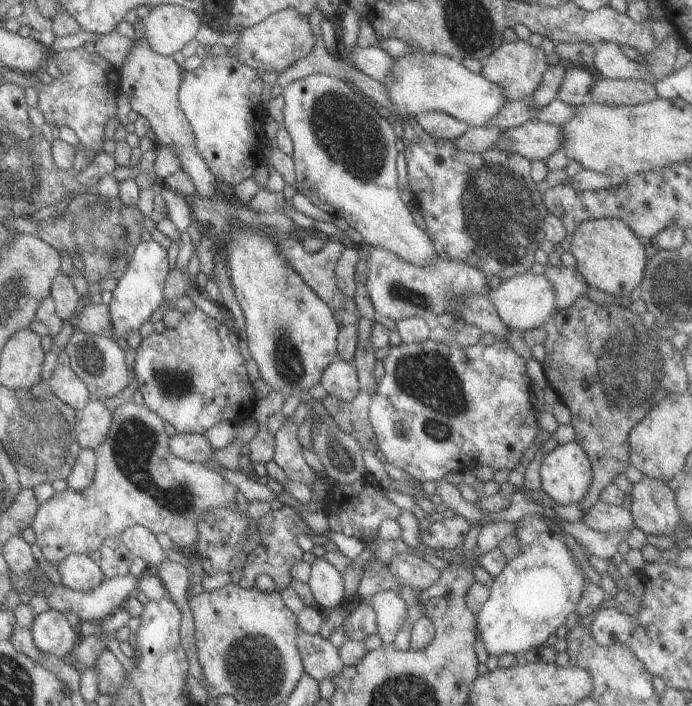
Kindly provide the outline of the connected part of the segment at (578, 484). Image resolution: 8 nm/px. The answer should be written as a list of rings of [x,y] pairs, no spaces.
[[[574,442],[556,444],[555,448],[542,456],[538,469],[540,490],[559,505],[579,503],[590,484],[590,463],[583,450]]]

